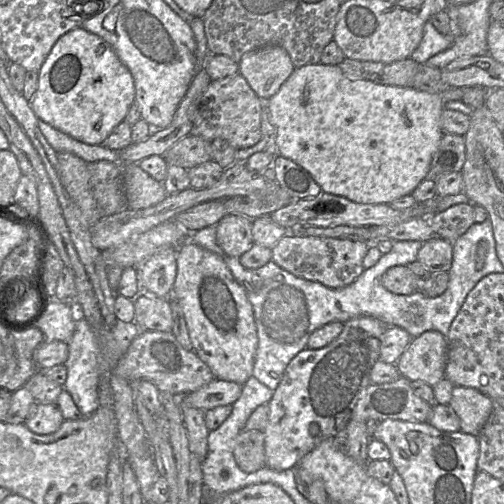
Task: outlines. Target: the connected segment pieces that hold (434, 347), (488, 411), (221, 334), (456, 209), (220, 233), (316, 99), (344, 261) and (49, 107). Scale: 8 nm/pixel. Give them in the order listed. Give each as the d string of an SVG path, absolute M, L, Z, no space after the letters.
M426 331L412 339L395 366L409 381L422 381L430 386L445 378L447 338L438 331Z
M454 386L449 405L460 419L460 431L478 436L496 408L489 396L471 387Z
M191 240L184 244L177 253L177 275L171 297L178 301L183 310L189 337L197 356L210 368L215 378L243 386L253 372L258 347L257 327L252 304L223 258Z
M461 203L436 212L429 217L430 224L439 238L453 243L474 224L474 207Z
M228 214L215 228L218 245L231 257L240 258L254 245L252 220L243 215Z
M322 63L304 65L295 68L280 89L265 102L265 108L269 113L270 122L276 128L277 153L280 156L294 161L304 168L321 187L323 192L345 197L353 202L361 204L389 204L392 201L406 195L410 195L415 188L428 177L433 154L437 150L444 134L440 126L440 118L445 105L449 101L462 101L472 109L485 105L486 90L479 86L449 87L439 93L428 93L412 87L400 87L377 84L369 80L356 80L348 78L338 65L325 65Z
M285 235L272 248L272 261L294 276L316 281L331 289L339 289L352 284L364 271L363 259L369 249L363 241L327 237Z
M82 27L72 29L66 34L62 35L52 47L50 53L46 57L44 63L39 70L38 88L34 97L30 101L30 105L35 115L41 121L50 124L52 127L60 130L61 132L71 136L72 138L92 145L104 145L108 136L112 131L125 119L125 116L130 106L135 102L135 84L134 79L128 68L119 60L115 51L109 43L96 34L86 31Z

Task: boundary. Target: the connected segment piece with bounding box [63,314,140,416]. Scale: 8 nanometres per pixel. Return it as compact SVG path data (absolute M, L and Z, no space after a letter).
M77 314L75 331L68 342L69 355L64 363L67 379L63 387L84 416L91 416L99 408L97 390L100 377L103 374L110 375L139 332L140 328L135 322L127 323L118 319L111 328L105 325L102 329L94 329L87 320Z

